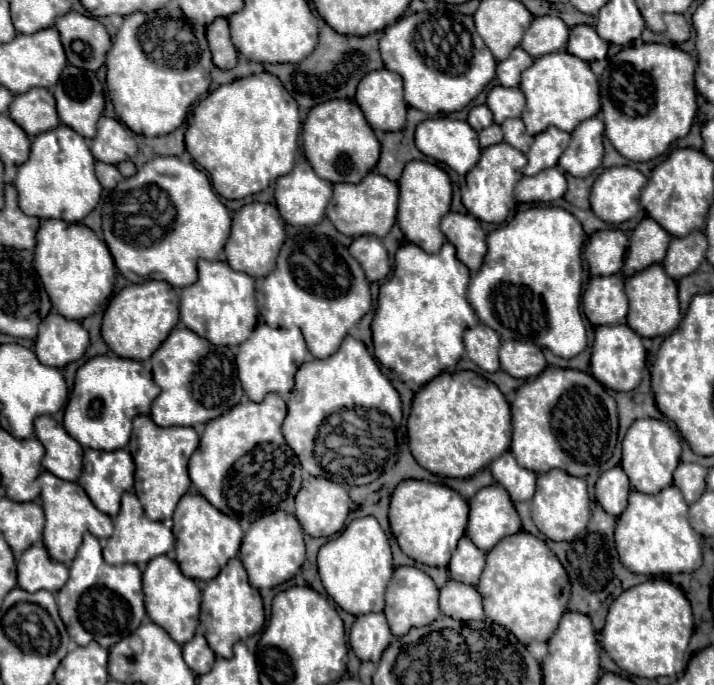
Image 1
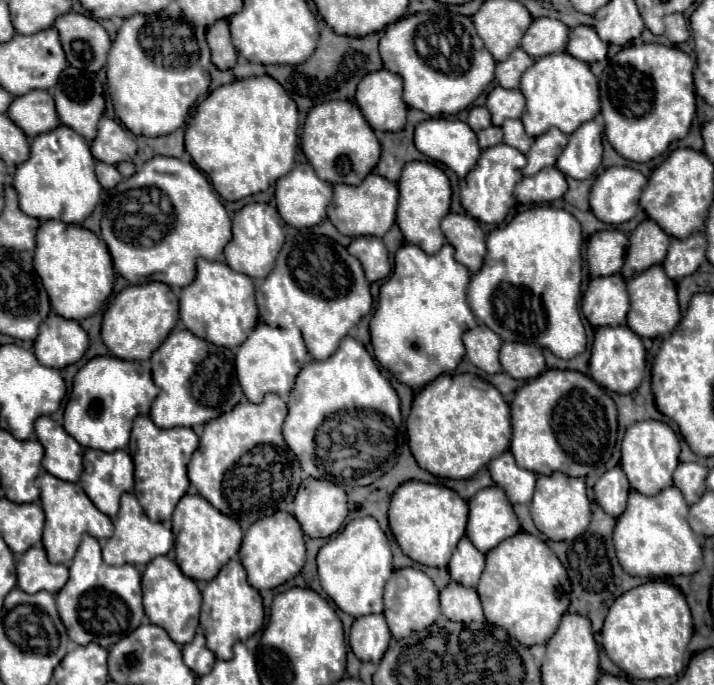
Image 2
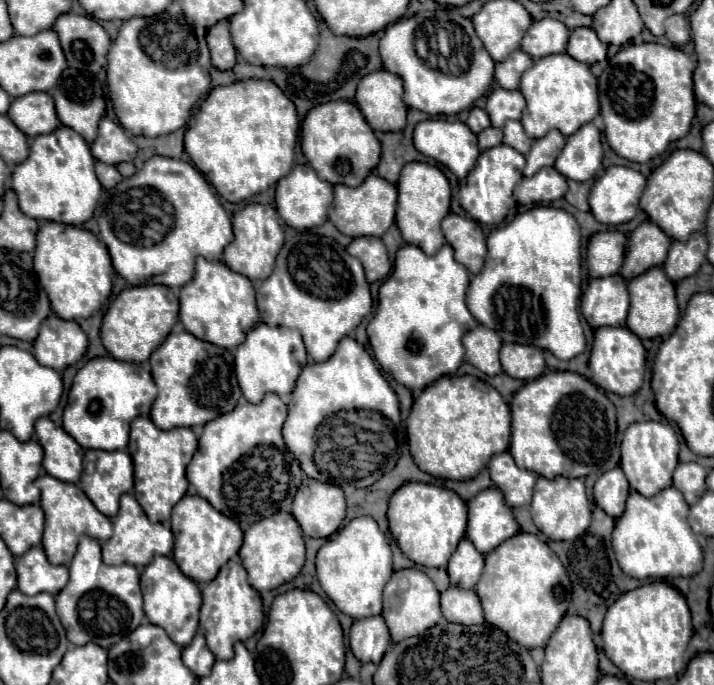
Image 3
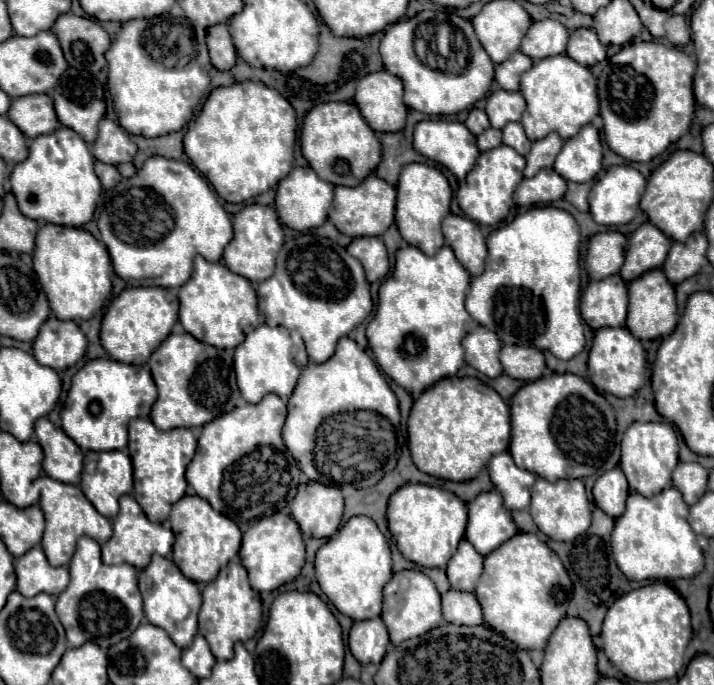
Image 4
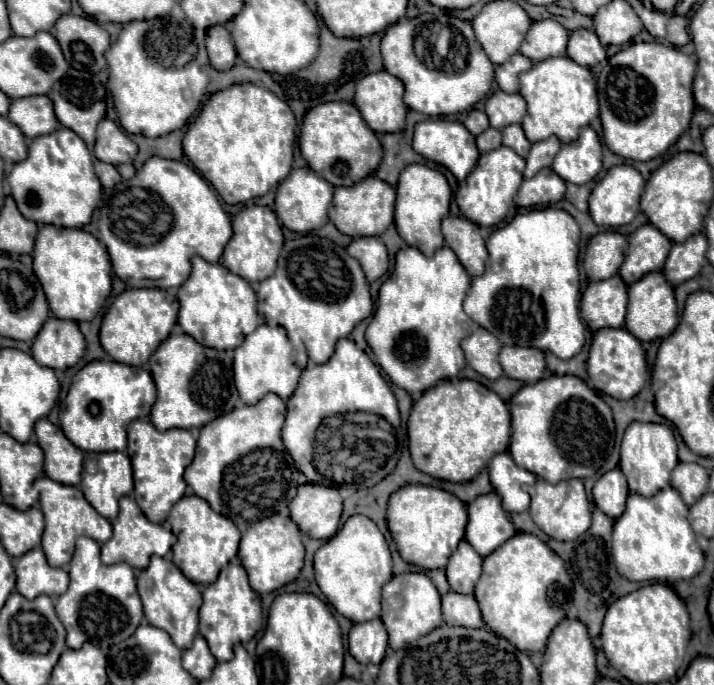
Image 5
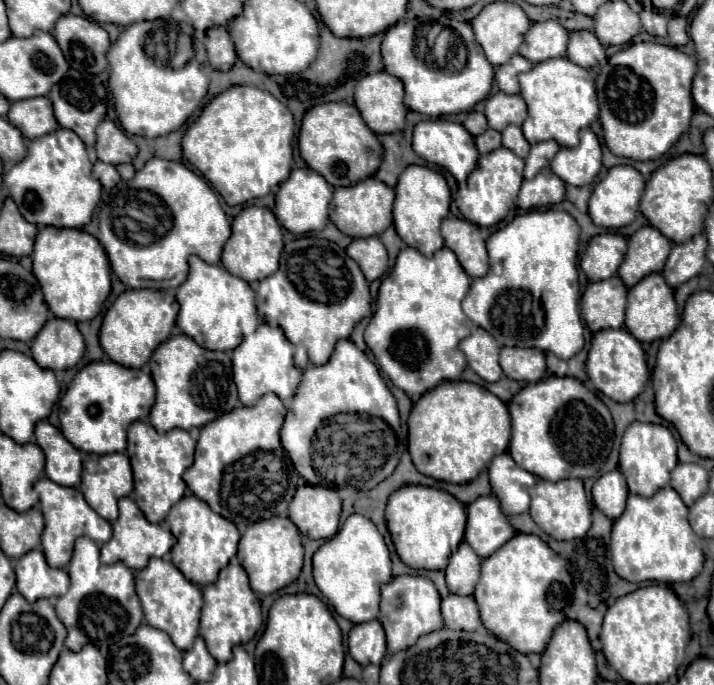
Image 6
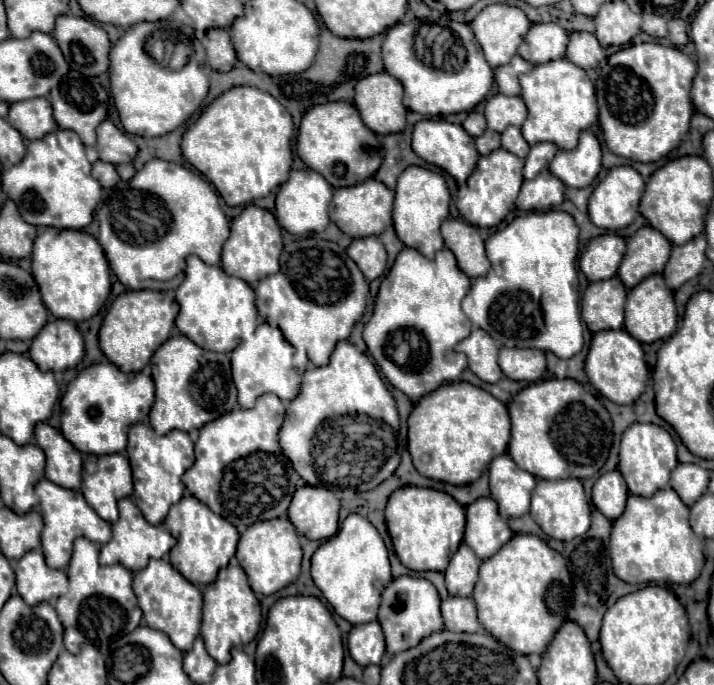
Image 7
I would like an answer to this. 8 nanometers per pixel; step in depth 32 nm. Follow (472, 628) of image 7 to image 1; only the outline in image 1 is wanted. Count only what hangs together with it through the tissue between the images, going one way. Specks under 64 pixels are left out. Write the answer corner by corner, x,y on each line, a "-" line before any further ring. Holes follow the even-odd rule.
448,580
440,588
440,610
456,620
484,620
482,596
476,586

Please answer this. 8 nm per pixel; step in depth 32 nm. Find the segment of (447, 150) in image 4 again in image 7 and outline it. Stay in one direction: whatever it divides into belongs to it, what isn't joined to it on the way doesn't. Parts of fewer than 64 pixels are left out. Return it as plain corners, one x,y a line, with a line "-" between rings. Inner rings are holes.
422,120
414,126
414,134
412,134
412,150
426,160
428,164
436,164
442,170
446,170
448,174
452,174
458,182
464,182
472,170
476,168
476,160
478,160
478,152
474,146
474,138
468,136
468,132
464,132
464,128
460,124
452,124
446,120

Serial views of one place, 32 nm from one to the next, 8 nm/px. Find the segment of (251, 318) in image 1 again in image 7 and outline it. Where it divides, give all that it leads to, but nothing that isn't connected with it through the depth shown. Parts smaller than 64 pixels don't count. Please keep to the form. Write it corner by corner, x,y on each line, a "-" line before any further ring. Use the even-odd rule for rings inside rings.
188,256
186,278
176,290
176,300
180,304
176,326
192,342
200,344
200,348
232,352
240,344
242,334
256,328
258,312
254,304
254,290
244,280
226,274
222,266
204,264
198,256

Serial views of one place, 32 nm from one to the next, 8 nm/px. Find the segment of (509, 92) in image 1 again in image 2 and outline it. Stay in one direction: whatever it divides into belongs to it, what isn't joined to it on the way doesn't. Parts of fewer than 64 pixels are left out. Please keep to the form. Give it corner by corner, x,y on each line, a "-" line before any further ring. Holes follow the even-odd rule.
496,86
486,100
486,108
492,114
492,124
502,126
508,118
520,118
524,112
524,96
520,90
508,90

